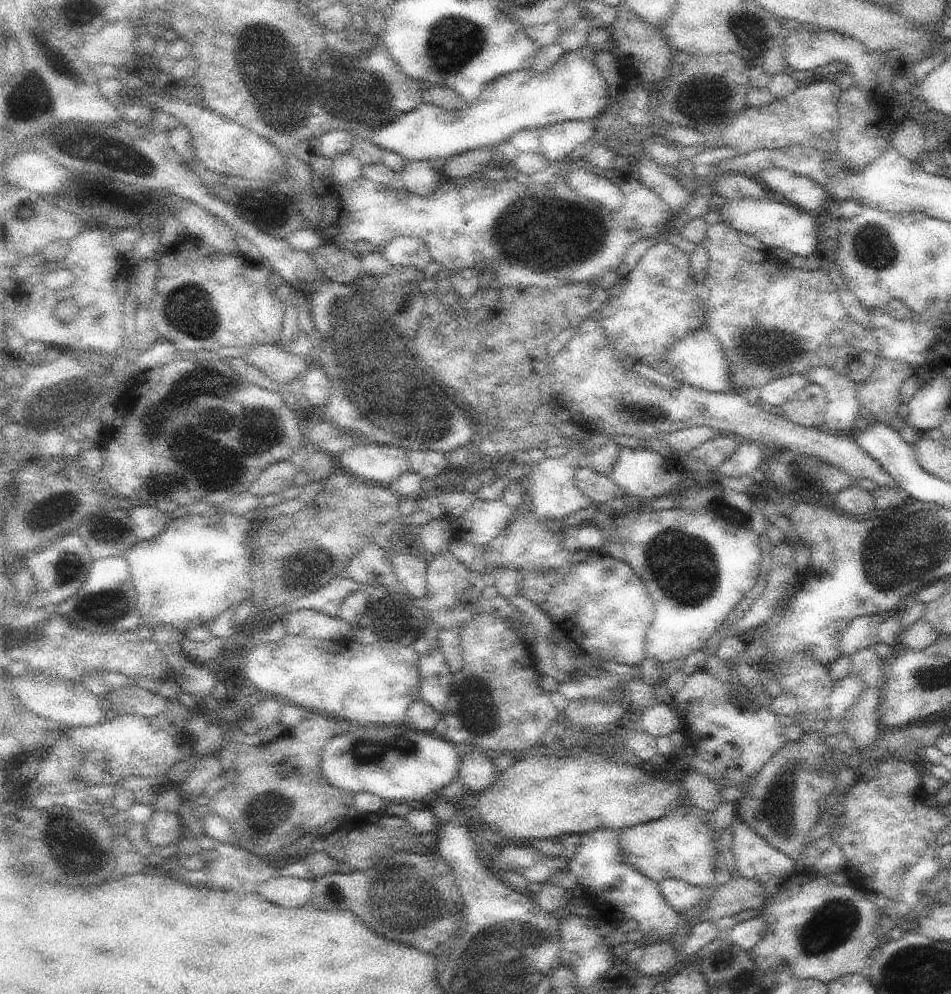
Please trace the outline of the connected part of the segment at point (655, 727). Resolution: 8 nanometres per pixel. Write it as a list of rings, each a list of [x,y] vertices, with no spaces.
[[[654,704],[648,710],[644,710],[641,725],[652,736],[670,736],[680,730],[680,720],[676,710],[671,704]]]

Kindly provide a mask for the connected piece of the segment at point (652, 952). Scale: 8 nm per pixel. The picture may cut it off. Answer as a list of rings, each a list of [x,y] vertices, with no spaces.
[[[654,940],[644,943],[644,955],[638,963],[639,970],[648,976],[660,976],[676,966],[677,953],[672,942]]]

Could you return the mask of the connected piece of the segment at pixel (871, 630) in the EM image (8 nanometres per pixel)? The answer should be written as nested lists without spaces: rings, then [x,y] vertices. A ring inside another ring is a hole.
[[[879,615],[853,618],[840,633],[840,648],[844,655],[853,655],[857,650],[875,648],[879,639],[878,626],[883,621]]]

